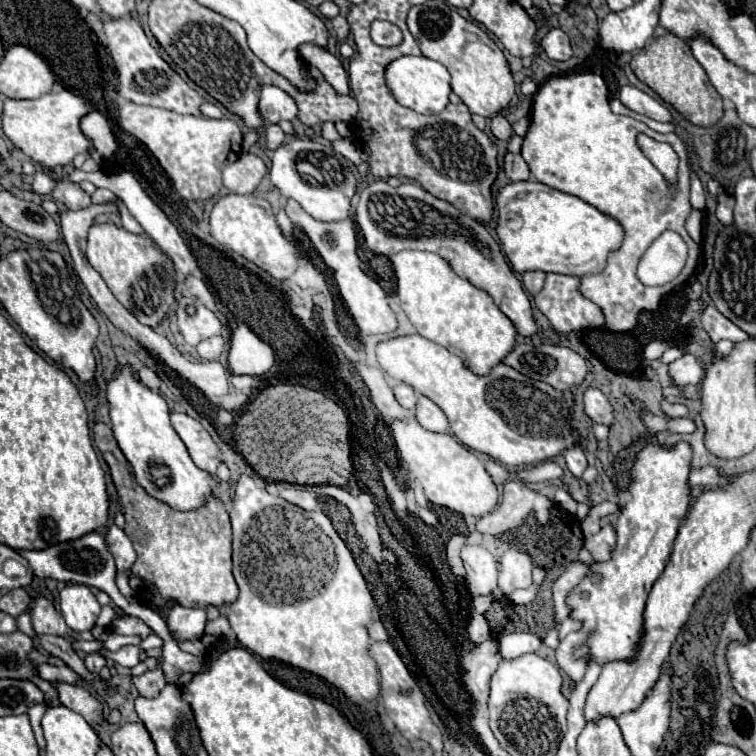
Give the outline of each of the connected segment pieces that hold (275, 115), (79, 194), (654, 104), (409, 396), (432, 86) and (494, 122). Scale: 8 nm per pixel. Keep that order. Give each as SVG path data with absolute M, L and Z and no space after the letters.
M262 86L260 94L260 112L268 122L280 122L280 120L294 120L298 116L296 102L280 88L276 86Z
M60 180L50 196L60 202L66 210L80 210L80 208L88 208L90 206L90 196L80 188L78 182L70 182L70 180Z
M630 84L622 86L622 88L618 90L616 98L618 98L626 108L630 108L632 112L644 114L644 116L654 118L654 120L658 120L658 122L670 122L670 120L672 120L670 112L668 112L658 100L654 100L654 98L648 96L646 92L638 90L636 86L630 86Z
M398 384L398 386L394 386L394 396L396 396L396 400L398 400L398 404L400 404L402 408L406 408L406 410L414 410L416 400L418 400L418 394L416 394L410 386L406 386L406 384Z
M404 56L404 58L394 60L386 68L386 82L388 82L394 98L402 106L406 106L410 110L416 110L420 114L438 114L438 112L442 112L446 108L448 96L452 92L448 70L440 62L430 60L426 56Z
M498 114L490 120L490 130L498 140L508 140L512 136L512 126L502 114Z

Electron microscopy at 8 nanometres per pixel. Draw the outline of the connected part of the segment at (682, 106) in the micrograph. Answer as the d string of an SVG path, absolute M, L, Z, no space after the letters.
M664 34L660 38L654 38L644 48L632 53L630 68L638 76L638 80L648 84L664 102L672 104L690 124L710 128L720 120L722 98L716 88L712 88L704 68L700 68L688 44L678 36Z

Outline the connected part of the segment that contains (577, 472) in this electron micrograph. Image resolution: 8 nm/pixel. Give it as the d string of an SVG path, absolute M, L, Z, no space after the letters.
M576 442L572 448L564 450L564 458L566 458L568 470L570 470L576 478L580 478L580 476L582 476L582 472L584 472L584 468L588 466L588 464L586 464L586 456L584 456L584 452L582 452L580 442Z

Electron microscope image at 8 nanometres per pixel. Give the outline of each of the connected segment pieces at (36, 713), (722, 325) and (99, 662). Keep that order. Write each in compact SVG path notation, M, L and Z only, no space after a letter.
M40 702L40 704L36 704L36 706L32 706L32 708L28 710L30 724L32 724L32 730L34 730L34 734L36 734L36 740L38 740L38 746L40 746L40 748L44 748L44 734L42 734L42 728L40 728L40 720L42 720L42 716L44 716L44 712L46 712L48 706L50 706L48 702Z
M708 304L702 312L702 328L708 332L710 340L712 342L718 342L718 340L732 340L732 342L744 342L748 340L750 336L740 330L734 322L730 322L726 316L722 316L714 304Z
M94 652L94 654L88 654L88 656L84 658L84 664L86 664L88 672L98 674L98 672L100 672L100 670L106 666L106 660L104 660L104 656L102 656L102 654Z

